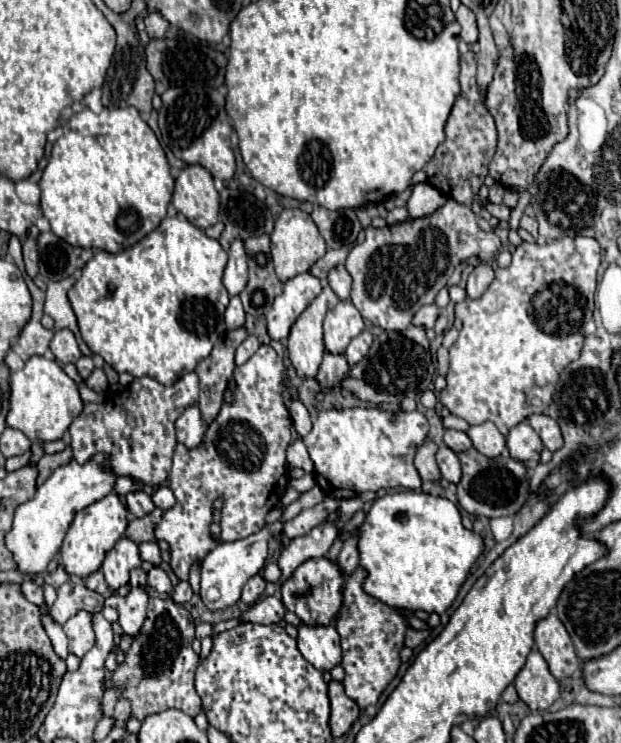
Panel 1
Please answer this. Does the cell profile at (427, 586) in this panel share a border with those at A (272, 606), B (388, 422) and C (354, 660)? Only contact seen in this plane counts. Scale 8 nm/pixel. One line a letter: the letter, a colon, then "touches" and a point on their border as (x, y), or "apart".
A: apart
B: touches (402, 489)
C: touches (369, 593)

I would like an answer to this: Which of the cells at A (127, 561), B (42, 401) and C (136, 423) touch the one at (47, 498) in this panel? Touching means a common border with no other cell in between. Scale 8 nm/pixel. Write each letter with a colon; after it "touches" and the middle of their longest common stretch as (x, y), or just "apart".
A: apart
B: apart
C: touches (94, 455)

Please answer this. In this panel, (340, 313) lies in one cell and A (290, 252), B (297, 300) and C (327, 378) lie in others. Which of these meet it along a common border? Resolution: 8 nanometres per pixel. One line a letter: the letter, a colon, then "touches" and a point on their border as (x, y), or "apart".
A: apart
B: apart
C: touches (335, 353)

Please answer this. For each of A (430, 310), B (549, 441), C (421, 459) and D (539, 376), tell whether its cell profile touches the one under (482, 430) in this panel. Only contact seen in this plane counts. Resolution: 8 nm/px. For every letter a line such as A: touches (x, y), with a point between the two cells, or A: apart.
A: apart
B: apart
C: apart
D: touches (493, 423)

